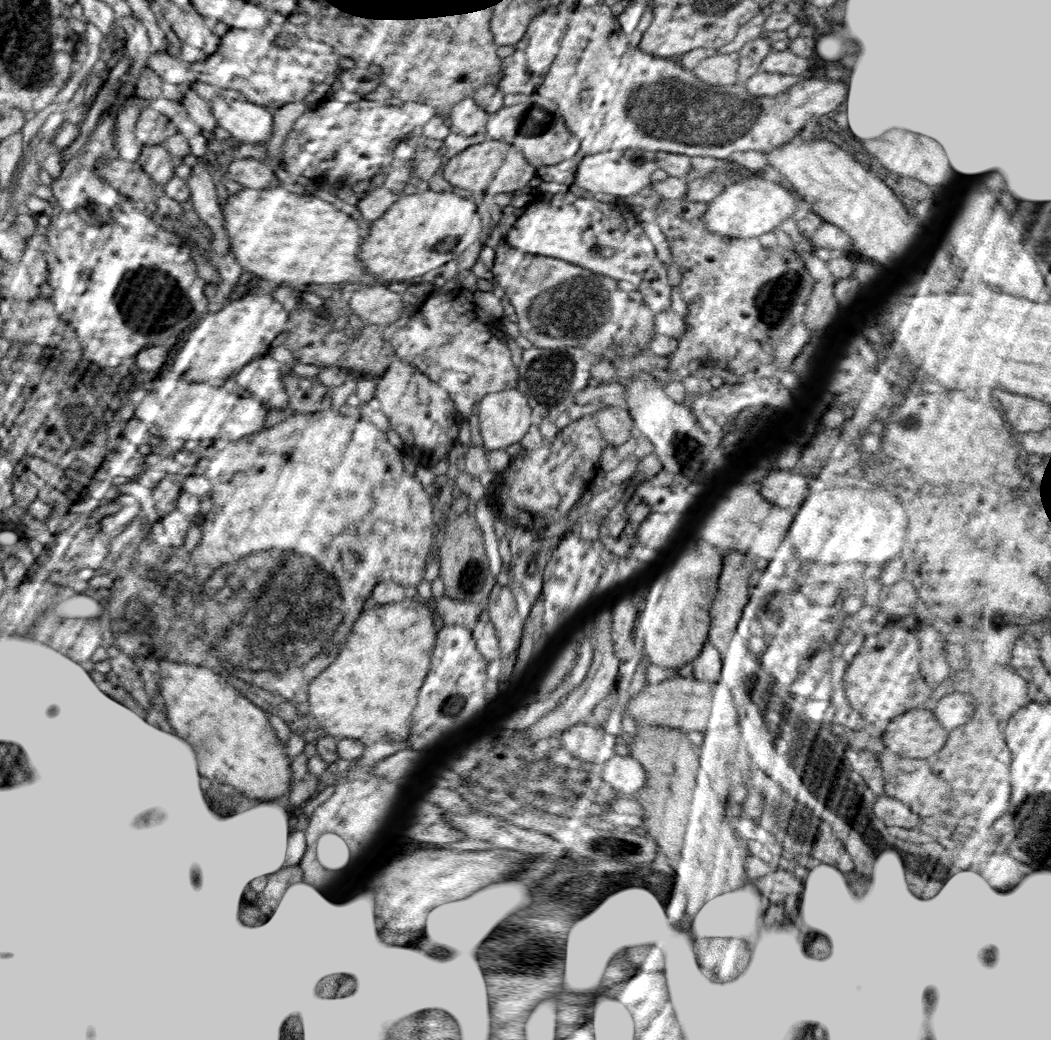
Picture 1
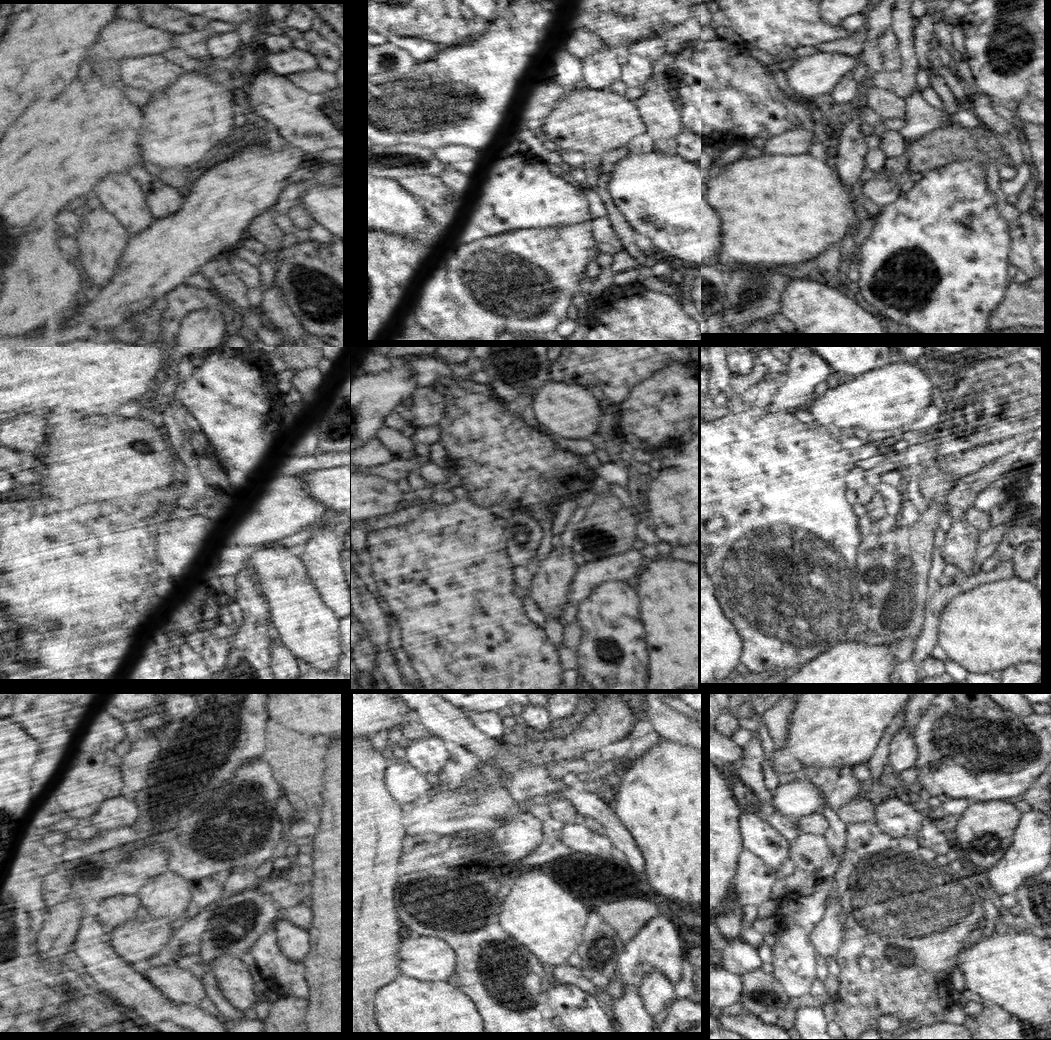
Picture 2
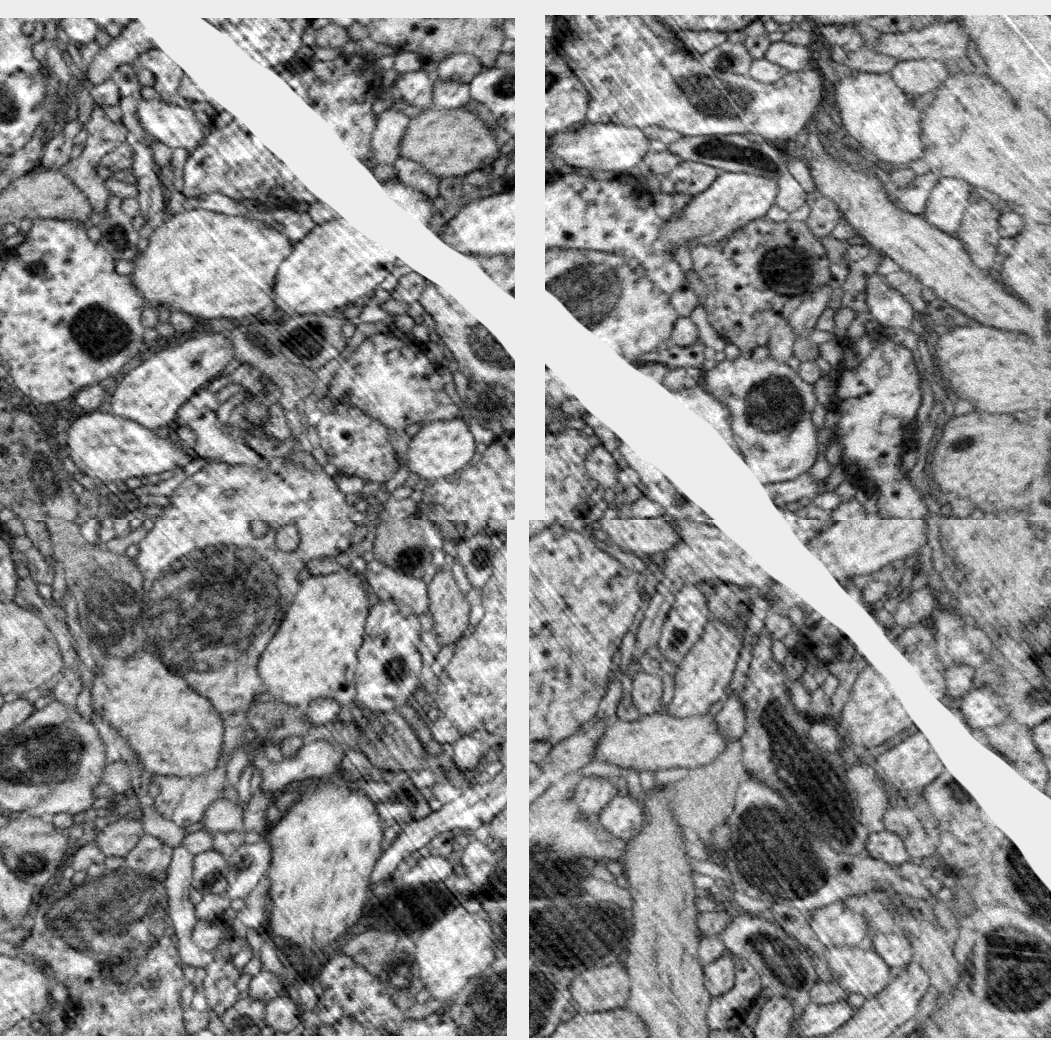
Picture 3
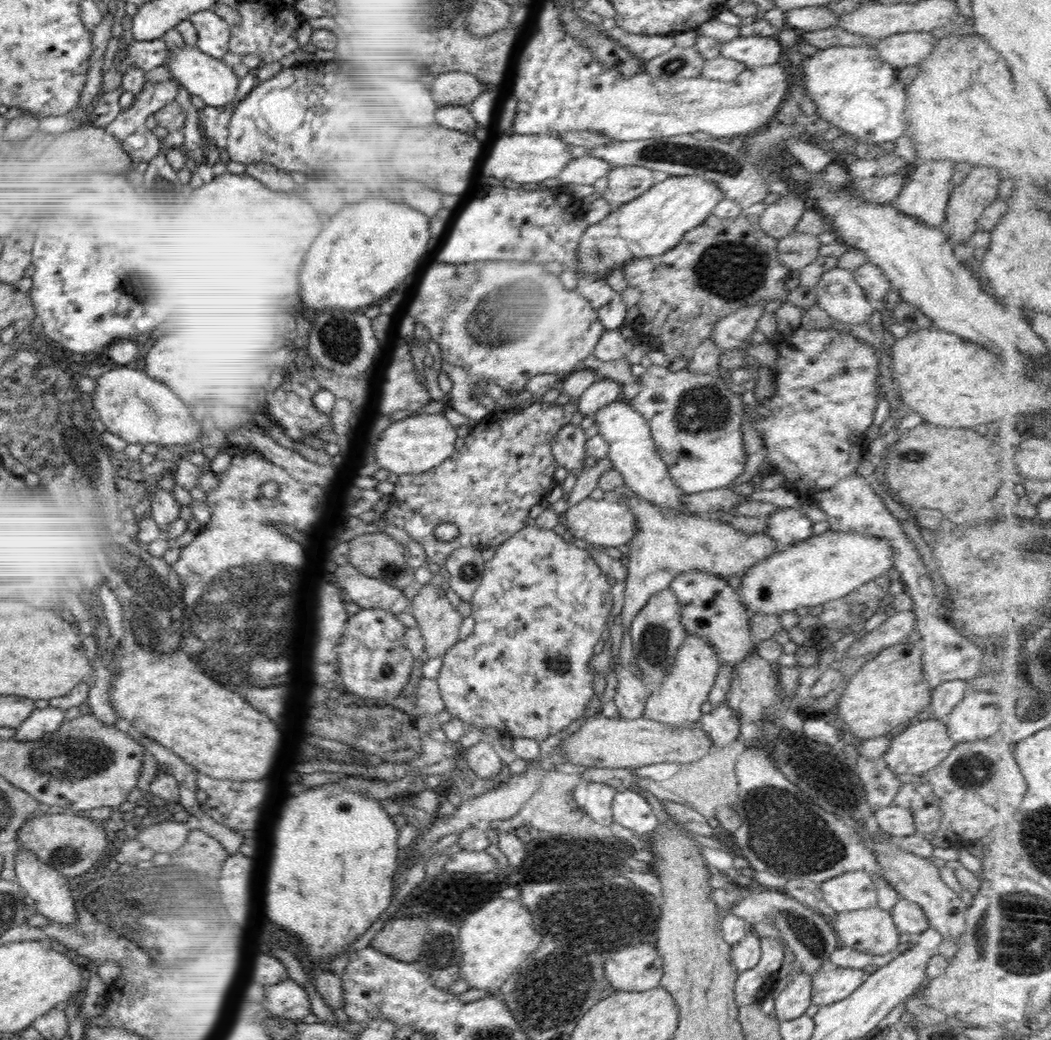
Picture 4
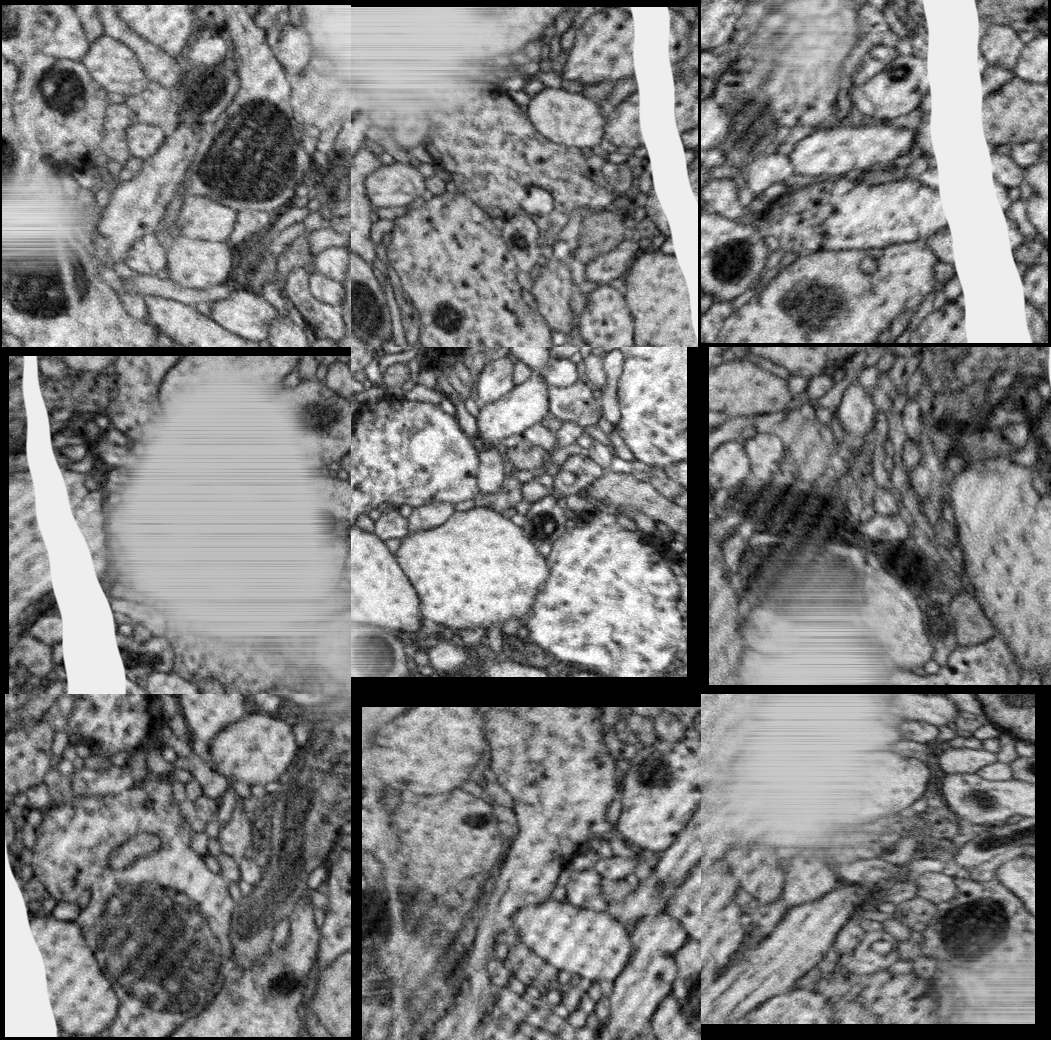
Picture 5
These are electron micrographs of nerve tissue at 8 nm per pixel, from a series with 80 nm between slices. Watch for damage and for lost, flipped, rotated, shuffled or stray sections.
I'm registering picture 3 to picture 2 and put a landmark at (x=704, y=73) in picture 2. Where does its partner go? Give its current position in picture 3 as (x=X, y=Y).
(x=328, y=94)

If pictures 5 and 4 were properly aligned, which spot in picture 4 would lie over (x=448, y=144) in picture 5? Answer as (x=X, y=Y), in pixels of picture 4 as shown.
(x=534, y=476)

